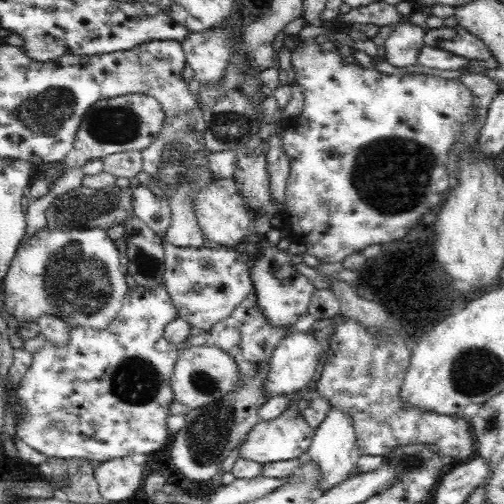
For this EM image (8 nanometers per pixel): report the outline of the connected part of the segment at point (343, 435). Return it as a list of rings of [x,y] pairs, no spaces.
[[[331,408],[326,419],[314,430],[314,436],[307,453],[320,469],[320,480],[316,495],[326,494],[334,486],[342,484],[344,480],[348,480],[354,474],[359,473],[358,469],[356,469],[356,464],[358,464],[358,458],[360,458],[361,454],[353,424],[352,419],[344,415],[342,411]]]

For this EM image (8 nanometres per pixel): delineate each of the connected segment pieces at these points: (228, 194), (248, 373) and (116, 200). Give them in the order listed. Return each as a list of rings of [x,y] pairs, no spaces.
[[[218,178],[209,182],[209,185],[195,194],[193,204],[195,204],[193,209],[196,220],[205,234],[205,238],[219,246],[231,248],[233,244],[238,244],[244,236],[249,234],[248,224],[252,220],[250,220],[250,214],[244,206],[244,199],[233,179]]]
[[[253,290],[230,316],[214,323],[209,331],[210,344],[236,360],[239,381],[233,391],[222,395],[215,403],[189,410],[185,415],[186,426],[174,435],[171,457],[174,466],[186,478],[209,482],[228,454],[247,438],[254,425],[261,422],[258,410],[270,398],[265,394],[265,378],[269,373],[270,359],[276,346],[295,332],[294,324],[288,329],[276,329],[276,326],[263,320],[264,315],[258,309],[258,300]]]
[[[80,185],[76,190],[68,194],[58,196],[46,210],[46,227],[64,230],[88,230],[91,228],[112,228],[115,224],[122,224],[126,218],[134,218],[134,199],[132,199],[132,187],[118,187],[114,185],[112,190],[108,187],[93,189]]]

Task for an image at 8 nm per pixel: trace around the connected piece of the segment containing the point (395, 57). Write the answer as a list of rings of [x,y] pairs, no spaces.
[[[414,23],[395,25],[384,42],[384,60],[398,68],[416,65],[418,52],[424,46],[424,36],[422,28]]]

